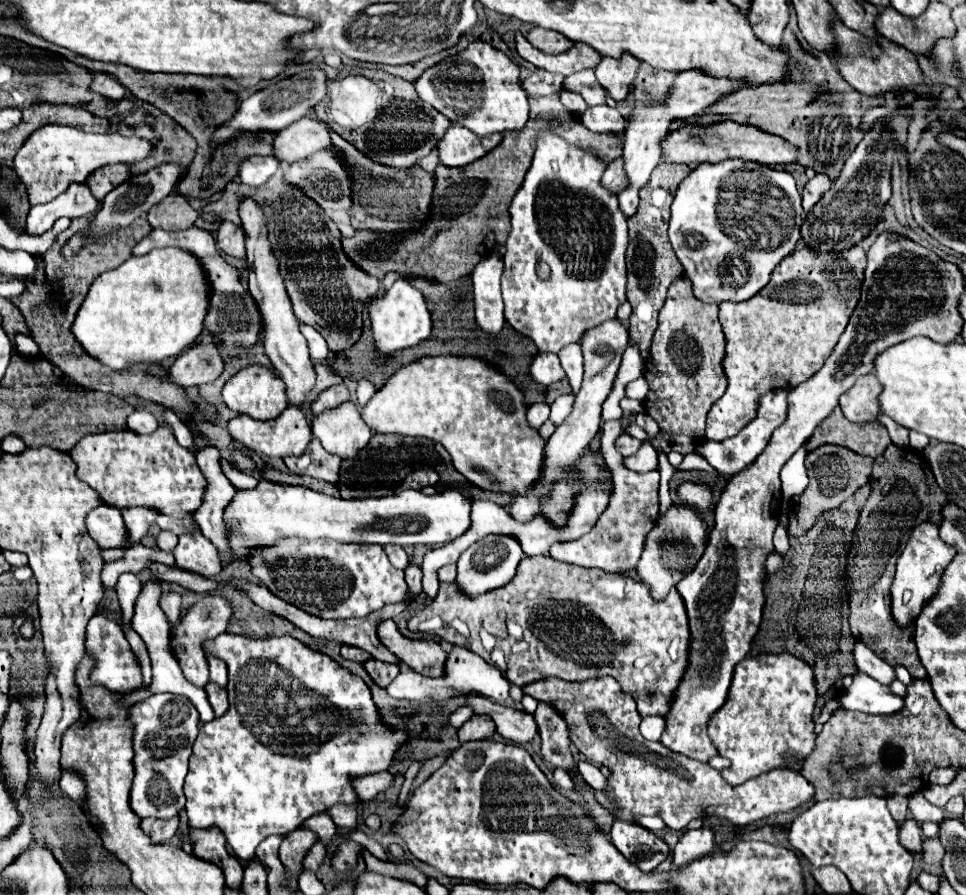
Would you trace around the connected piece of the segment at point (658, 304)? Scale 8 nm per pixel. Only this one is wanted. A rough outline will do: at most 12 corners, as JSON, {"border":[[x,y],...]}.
{"border":[[660,164],[628,218],[630,344],[644,360],[668,284],[666,230],[684,164]]}

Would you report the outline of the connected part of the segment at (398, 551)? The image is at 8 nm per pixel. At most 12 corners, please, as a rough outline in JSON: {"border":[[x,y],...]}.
{"border":[[384,546],[392,566],[404,570],[410,558],[402,546]]}

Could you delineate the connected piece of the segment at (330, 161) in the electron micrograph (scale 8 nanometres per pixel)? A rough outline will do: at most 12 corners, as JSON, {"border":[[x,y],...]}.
{"border":[[332,148],[286,166],[284,180],[324,210],[348,210],[350,170]]}

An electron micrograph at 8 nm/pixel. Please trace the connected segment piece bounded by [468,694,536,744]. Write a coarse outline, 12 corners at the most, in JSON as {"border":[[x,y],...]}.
{"border":[[468,696],[476,714],[496,722],[510,742],[532,742],[536,722],[528,712]]}

